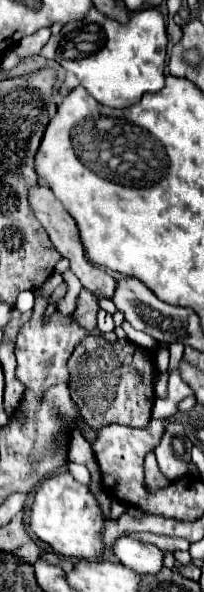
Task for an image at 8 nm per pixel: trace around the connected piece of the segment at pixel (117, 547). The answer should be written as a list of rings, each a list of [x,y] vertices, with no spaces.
[[[119,536],[113,544],[113,554],[123,566],[139,574],[157,574],[163,568],[163,552],[147,542]]]

